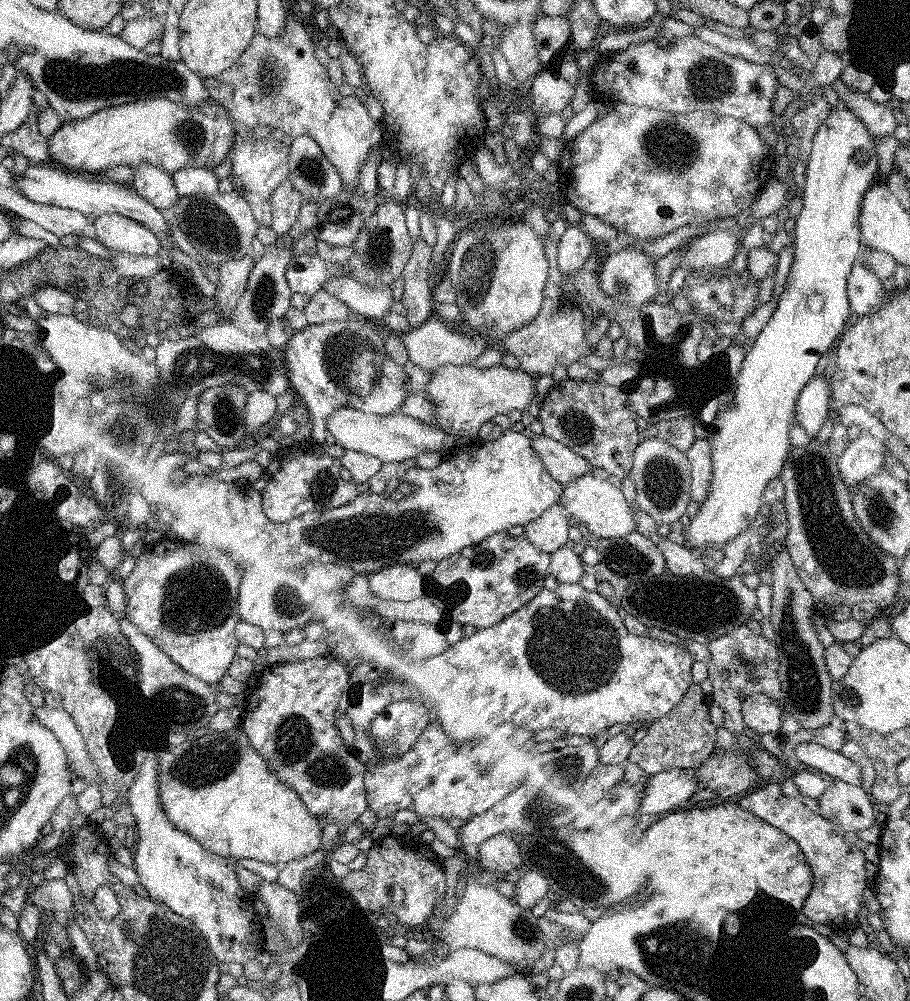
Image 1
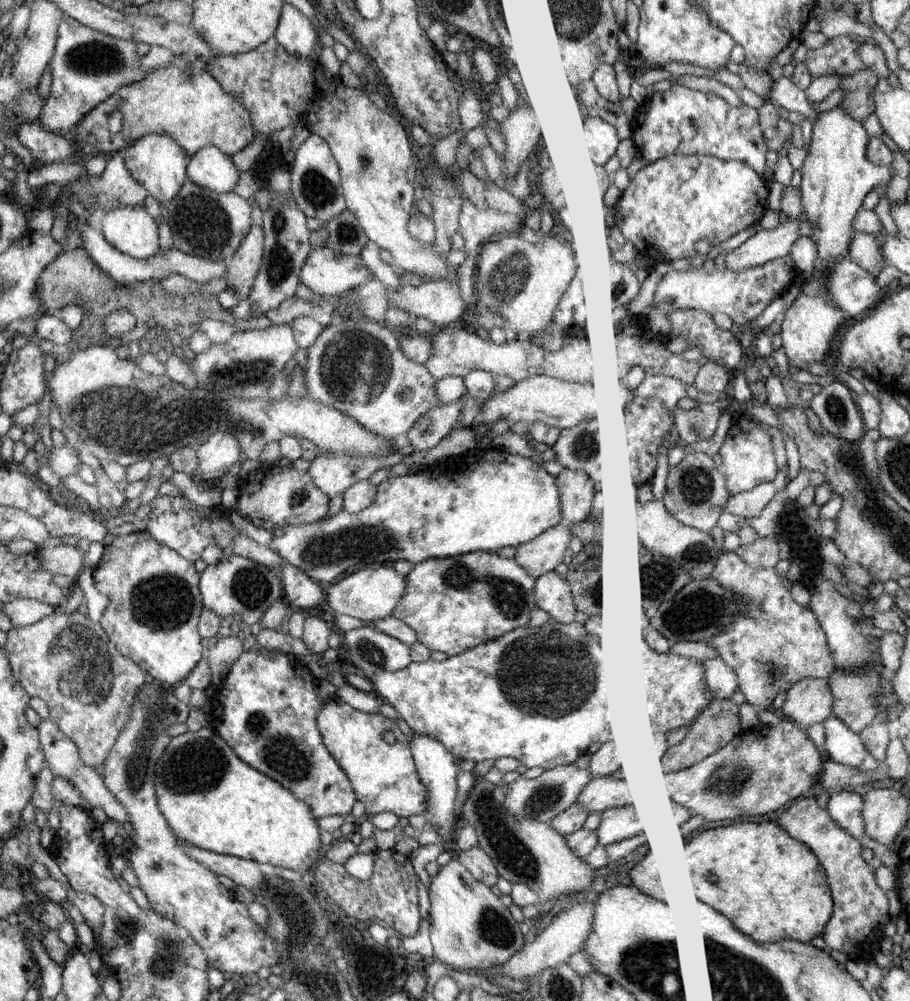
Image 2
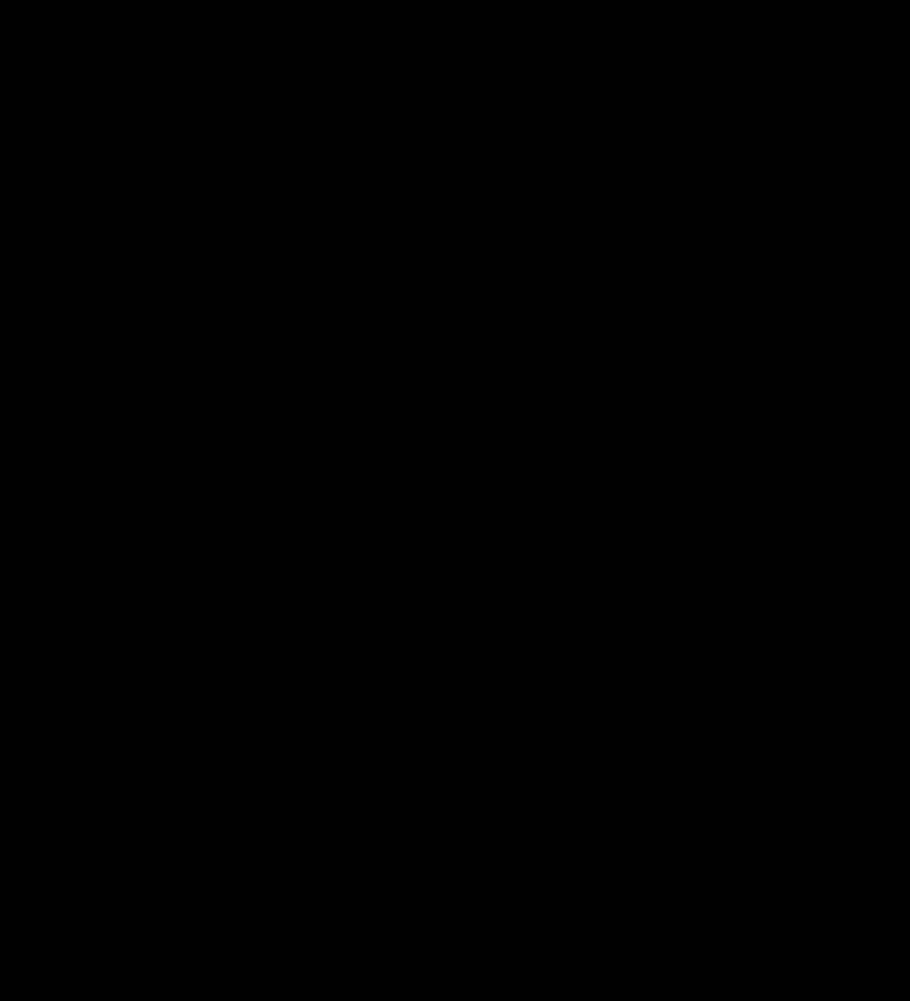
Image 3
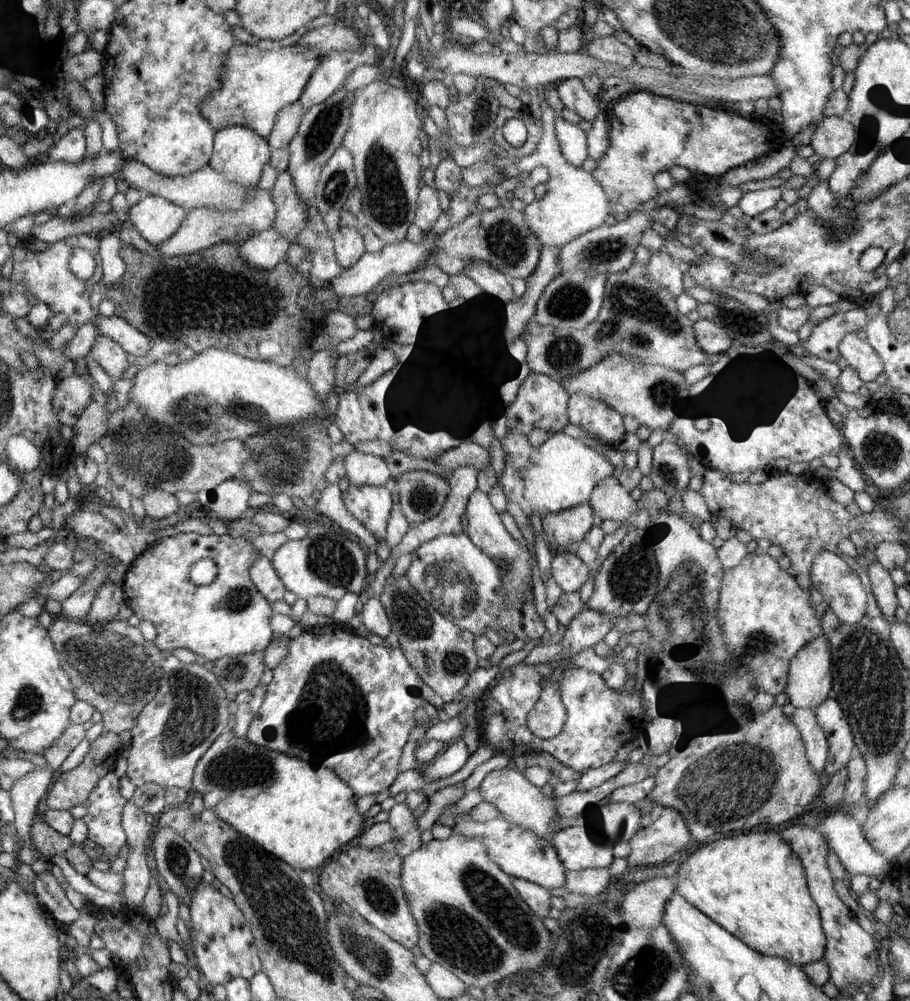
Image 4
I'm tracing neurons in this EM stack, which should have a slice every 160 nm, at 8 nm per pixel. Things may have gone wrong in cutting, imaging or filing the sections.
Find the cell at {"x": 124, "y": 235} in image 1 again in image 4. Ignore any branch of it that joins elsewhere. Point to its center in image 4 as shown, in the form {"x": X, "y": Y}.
{"x": 157, "y": 220}

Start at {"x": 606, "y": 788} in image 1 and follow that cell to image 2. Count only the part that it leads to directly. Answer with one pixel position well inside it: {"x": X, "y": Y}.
{"x": 763, "y": 769}

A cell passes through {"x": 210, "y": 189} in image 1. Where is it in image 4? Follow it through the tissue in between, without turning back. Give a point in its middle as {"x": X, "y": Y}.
{"x": 241, "y": 154}

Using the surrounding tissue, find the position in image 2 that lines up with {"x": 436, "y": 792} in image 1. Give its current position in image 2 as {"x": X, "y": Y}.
{"x": 412, "y": 801}

